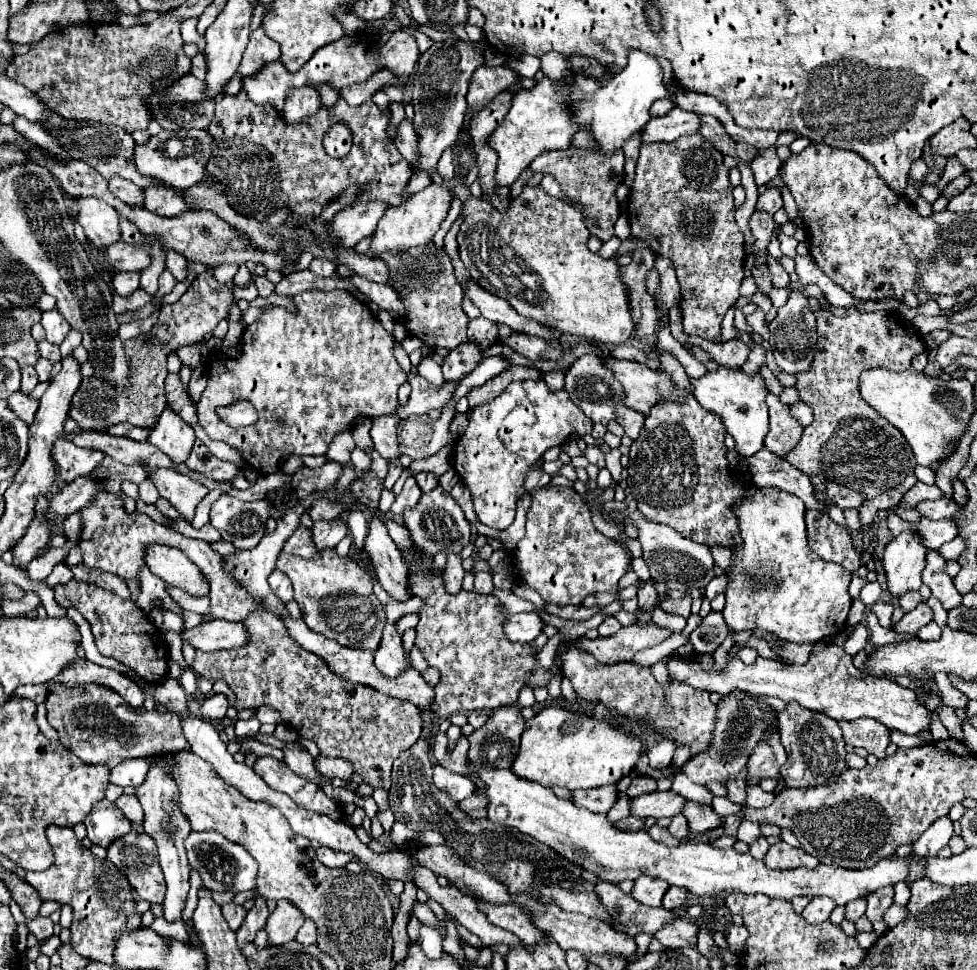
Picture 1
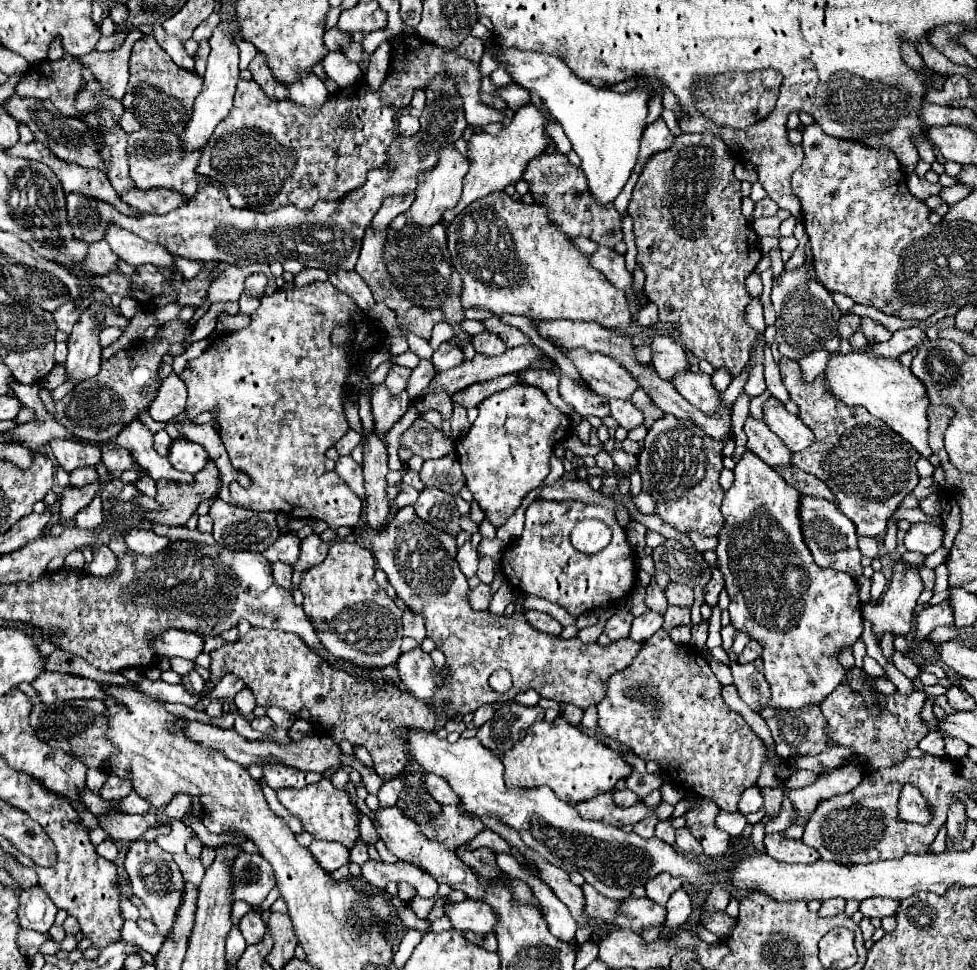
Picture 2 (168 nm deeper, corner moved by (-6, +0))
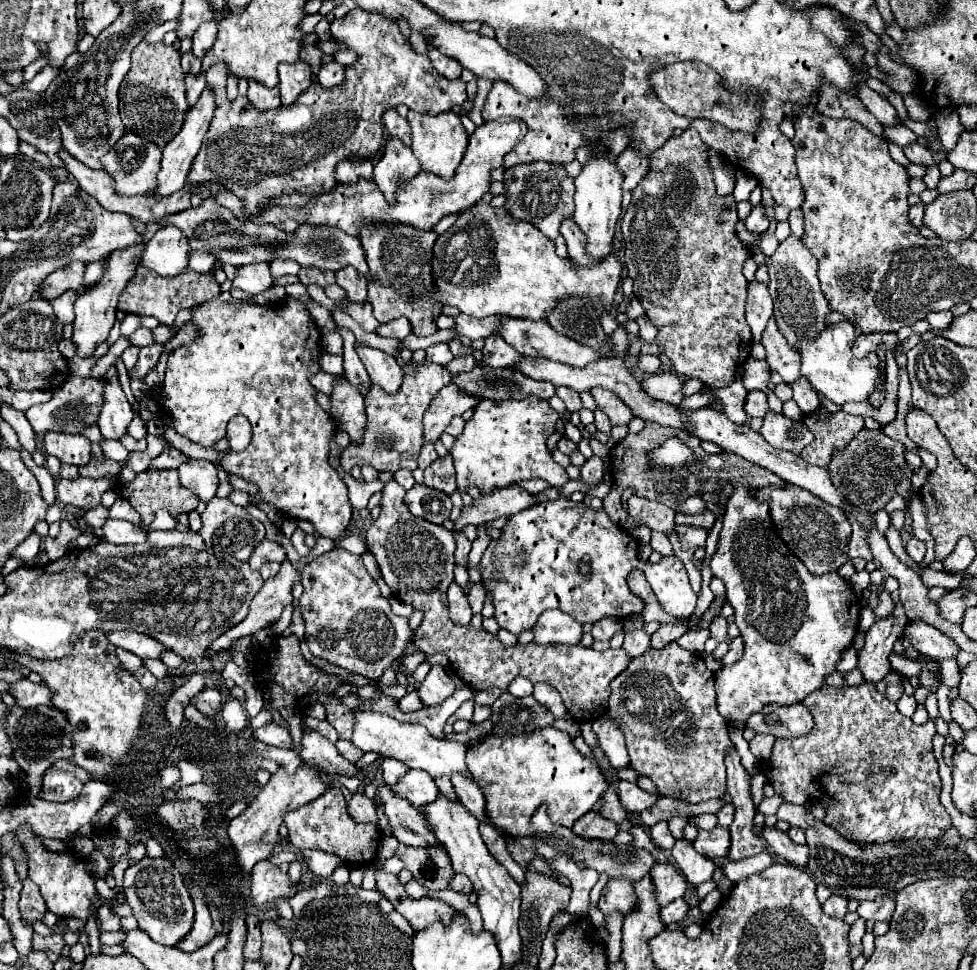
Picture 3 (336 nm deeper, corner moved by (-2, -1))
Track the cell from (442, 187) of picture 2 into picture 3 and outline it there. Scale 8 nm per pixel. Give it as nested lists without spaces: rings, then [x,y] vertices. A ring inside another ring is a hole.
[[[410,111],[406,117],[410,125],[410,135],[412,135],[412,151],[420,159],[422,169],[428,169],[436,175],[442,175],[442,179],[450,179],[456,167],[460,165],[466,145],[468,145],[468,133],[464,131],[464,125],[460,117],[454,111],[444,111],[444,113],[416,113]]]

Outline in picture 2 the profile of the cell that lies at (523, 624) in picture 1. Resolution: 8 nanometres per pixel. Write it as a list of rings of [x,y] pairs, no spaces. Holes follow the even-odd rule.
[[[528,610],[528,612],[526,612],[526,620],[530,622],[530,626],[534,626],[536,630],[546,632],[546,634],[558,636],[558,634],[562,632],[562,624],[560,624],[558,620],[554,620],[550,614],[544,614],[544,612]]]

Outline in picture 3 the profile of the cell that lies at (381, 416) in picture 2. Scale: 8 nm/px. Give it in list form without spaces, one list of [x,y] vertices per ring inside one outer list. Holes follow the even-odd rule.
[[[356,343],[356,353],[362,359],[372,383],[380,385],[388,393],[396,393],[400,389],[402,371],[400,371],[398,361],[392,355],[374,347],[358,345],[358,343]]]

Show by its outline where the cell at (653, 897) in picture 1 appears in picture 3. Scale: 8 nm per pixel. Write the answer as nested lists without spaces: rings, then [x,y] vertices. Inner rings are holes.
[[[664,863],[664,865],[654,865],[650,871],[652,879],[654,879],[654,887],[656,887],[656,897],[658,897],[658,905],[668,905],[674,899],[682,897],[688,883],[686,879],[680,875],[680,871],[672,865],[672,863]]]

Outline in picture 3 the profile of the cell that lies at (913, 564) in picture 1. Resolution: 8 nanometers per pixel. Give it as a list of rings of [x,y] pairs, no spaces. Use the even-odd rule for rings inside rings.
[[[898,591],[892,593],[892,599],[896,603],[896,611],[892,613],[892,617],[876,621],[868,629],[866,643],[858,651],[858,665],[856,667],[860,669],[864,681],[870,681],[870,683],[882,681],[892,671],[888,655],[890,655],[892,647],[894,647],[894,641],[900,639],[902,629],[904,629],[904,625],[908,621],[904,611],[900,611]]]

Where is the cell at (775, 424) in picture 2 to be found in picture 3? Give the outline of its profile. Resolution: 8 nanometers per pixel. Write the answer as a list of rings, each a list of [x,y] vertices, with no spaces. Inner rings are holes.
[[[768,411],[768,417],[764,417],[764,425],[760,433],[772,447],[792,451],[796,455],[800,455],[800,451],[814,441],[814,435],[808,431],[808,427],[802,421],[792,421],[772,411]]]

